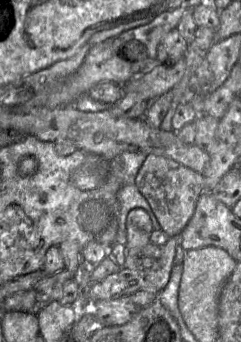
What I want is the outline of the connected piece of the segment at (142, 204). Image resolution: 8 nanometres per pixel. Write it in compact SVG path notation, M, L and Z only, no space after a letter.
M135 183L129 185L123 185L117 192L118 200L118 231L114 244L127 243L127 231L126 231L126 220L129 212L134 208L144 209L151 218L154 230L160 230L160 224L155 217L151 206L139 192Z

